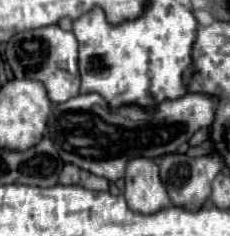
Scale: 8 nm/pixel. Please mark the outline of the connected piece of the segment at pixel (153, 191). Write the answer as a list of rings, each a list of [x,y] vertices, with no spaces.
[[[130,159],[126,167],[126,203],[136,213],[158,213],[170,207],[166,189],[158,177],[158,165],[152,159]]]

